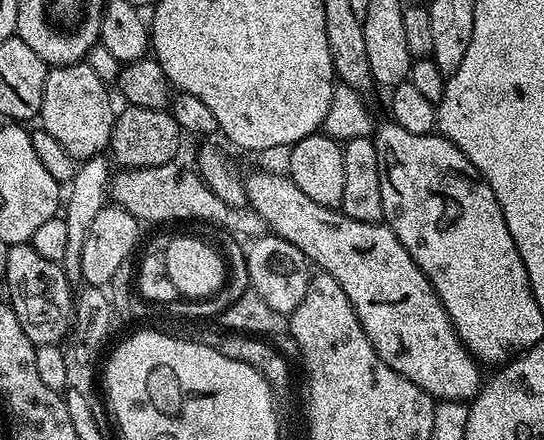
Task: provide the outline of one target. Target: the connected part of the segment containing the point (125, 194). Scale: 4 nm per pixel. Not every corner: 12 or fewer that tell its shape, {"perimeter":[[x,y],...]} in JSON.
{"perimeter":[[179,161],[123,169],[109,199],[140,224],[204,219],[244,240],[268,230]]}

